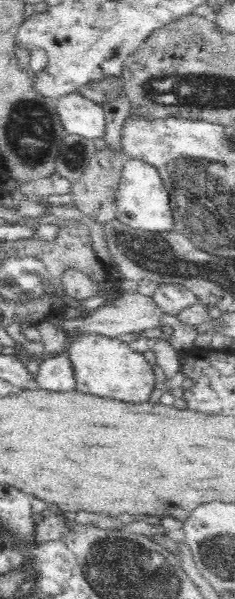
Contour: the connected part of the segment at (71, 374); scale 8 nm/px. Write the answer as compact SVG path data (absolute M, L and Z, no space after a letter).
M67 350L48 355L38 371L39 387L49 391L66 392L76 389L76 373Z

